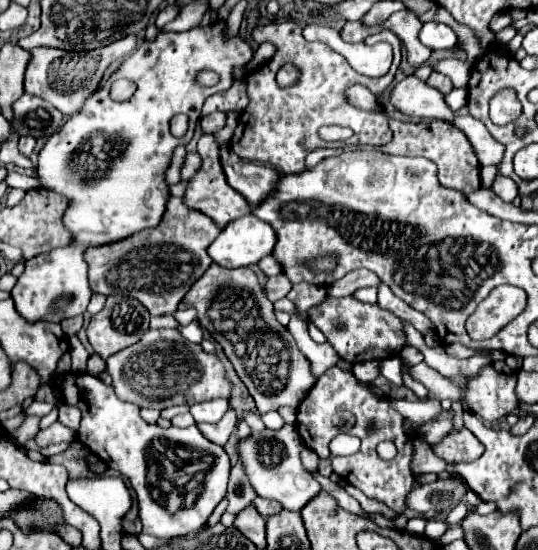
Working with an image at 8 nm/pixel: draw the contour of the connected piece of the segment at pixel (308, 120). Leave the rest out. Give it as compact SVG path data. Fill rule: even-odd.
M290 18L286 22L258 26L252 32L252 38L258 44L262 44L266 40L274 42L278 52L256 72L248 74L246 86L248 86L250 104L248 104L248 110L244 110L240 114L238 126L230 140L232 150L240 158L272 164L274 168L280 168L284 174L292 174L292 172L300 174L304 170L304 158L316 148L338 148L338 142L324 142L318 136L320 126L348 126L354 130L354 136L350 138L350 142L360 142L360 144L370 144L370 146L384 146L392 140L392 130L388 128L388 118L382 112L368 112L368 110L352 106L346 98L346 90L354 84L362 84L376 98L380 98L384 94L384 90L392 84L394 74L400 66L400 40L394 34L390 34L388 30L382 30L364 40L368 44L392 42L392 48L394 48L392 70L382 78L368 78L368 76L358 74L342 54L334 52L324 42L306 42L302 36L302 26L304 26L302 20ZM286 62L296 64L300 68L302 76L300 76L298 84L294 84L290 88L280 88L276 84L276 72Z

